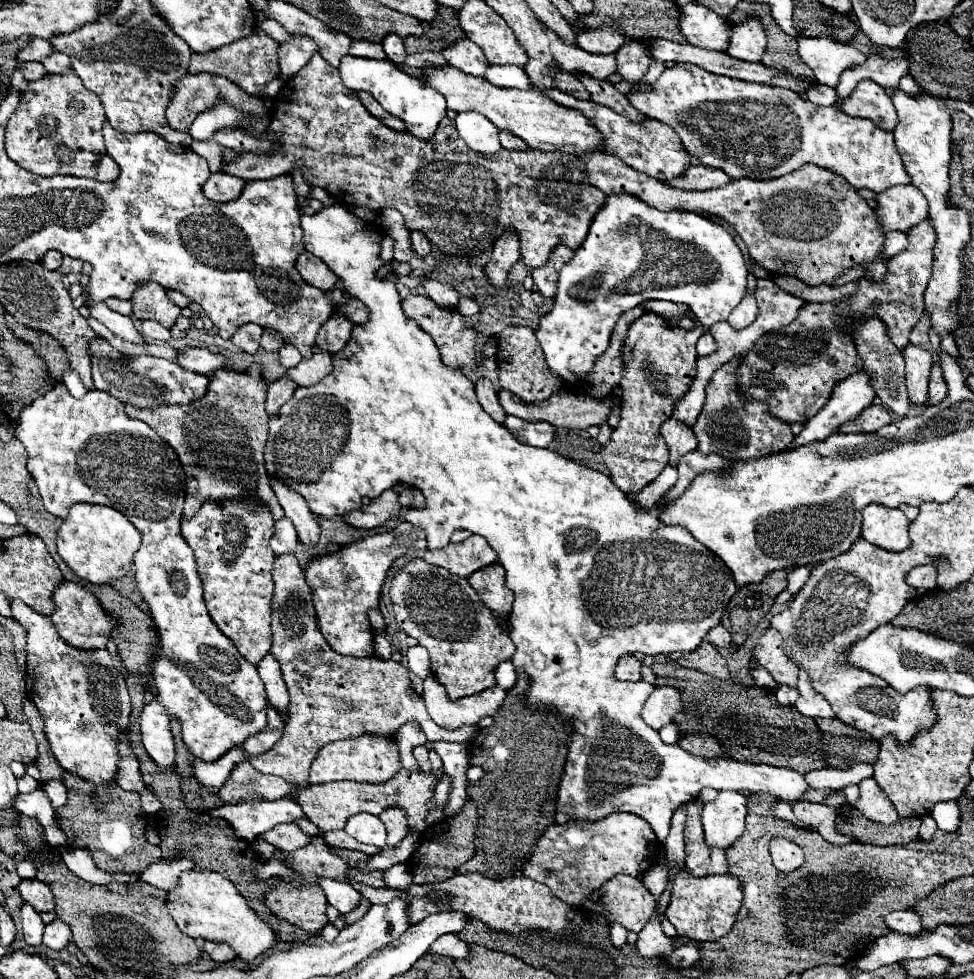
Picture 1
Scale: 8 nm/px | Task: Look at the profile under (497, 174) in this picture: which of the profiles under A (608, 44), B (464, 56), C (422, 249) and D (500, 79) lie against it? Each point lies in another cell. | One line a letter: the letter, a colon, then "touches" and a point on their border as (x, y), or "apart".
A: apart
B: apart
C: touches (423, 235)
D: apart

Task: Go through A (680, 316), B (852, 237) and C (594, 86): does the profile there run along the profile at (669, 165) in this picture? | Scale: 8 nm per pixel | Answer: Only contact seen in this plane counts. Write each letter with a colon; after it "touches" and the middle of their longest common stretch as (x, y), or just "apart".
A: apart
B: touches (633, 168)
C: touches (617, 112)

